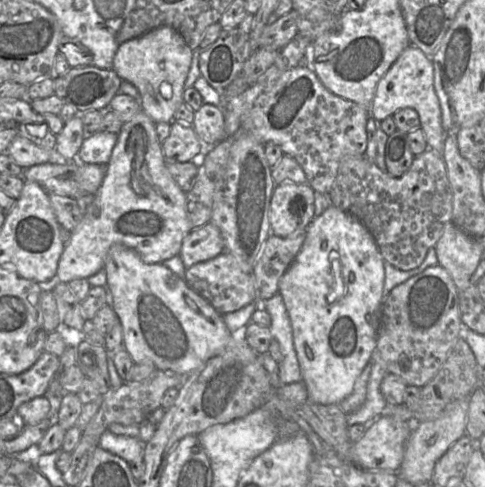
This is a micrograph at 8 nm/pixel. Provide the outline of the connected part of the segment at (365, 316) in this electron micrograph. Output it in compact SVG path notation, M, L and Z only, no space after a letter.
M330 205L325 211L314 217L306 229L306 237L298 255L286 270L279 281L278 293L281 295L291 322L293 343L299 362L302 382L307 390L307 400L312 403L330 405L339 404L353 390L358 376L371 359L371 355L377 346L377 336L380 326L380 312L382 308L382 293L384 286L384 259L378 246L364 224L351 214Z

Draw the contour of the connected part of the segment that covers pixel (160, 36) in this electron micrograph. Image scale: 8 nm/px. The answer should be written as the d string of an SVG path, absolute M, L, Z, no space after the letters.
M160 26L120 44L112 69L122 80L138 89L141 109L155 123L171 123L178 106L184 102L184 84L190 70L192 53L192 48L178 31L170 26Z

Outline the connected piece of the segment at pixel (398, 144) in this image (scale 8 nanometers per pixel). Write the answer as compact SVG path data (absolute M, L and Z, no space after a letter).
M398 129L388 137L385 149L387 173L393 177L401 177L407 172L415 155L412 153L407 133Z

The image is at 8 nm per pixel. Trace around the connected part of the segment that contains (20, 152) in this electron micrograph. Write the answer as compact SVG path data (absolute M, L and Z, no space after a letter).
M16 136L12 140L6 153L22 169L28 169L29 167L43 163L68 163L68 160L58 153L55 148L40 148L30 140L21 136Z

